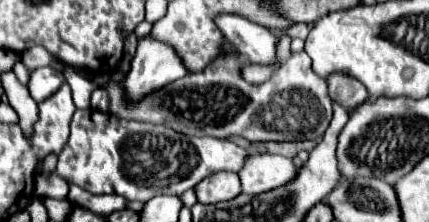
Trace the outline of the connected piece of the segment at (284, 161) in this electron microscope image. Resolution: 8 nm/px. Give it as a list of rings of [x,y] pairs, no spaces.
[[[262,153],[248,157],[244,169],[238,175],[242,181],[242,191],[248,195],[258,195],[294,181],[298,167],[288,157]]]

